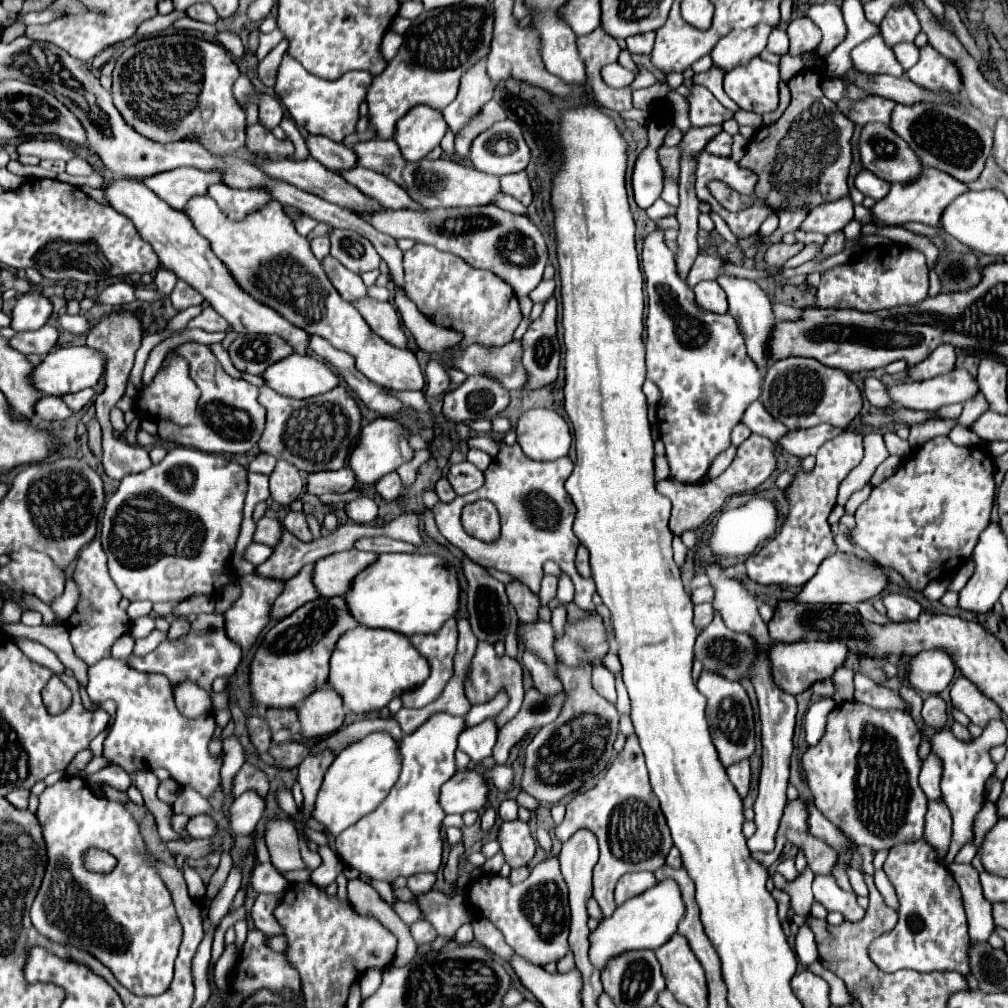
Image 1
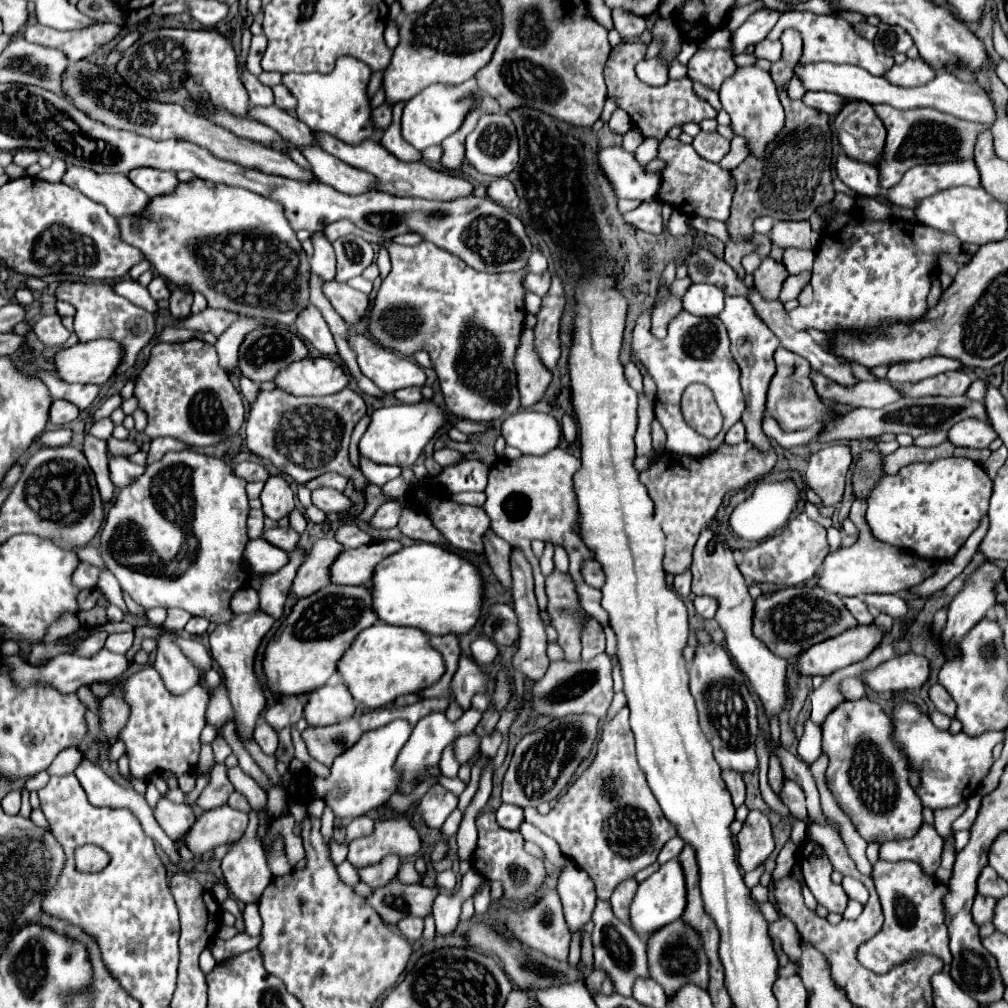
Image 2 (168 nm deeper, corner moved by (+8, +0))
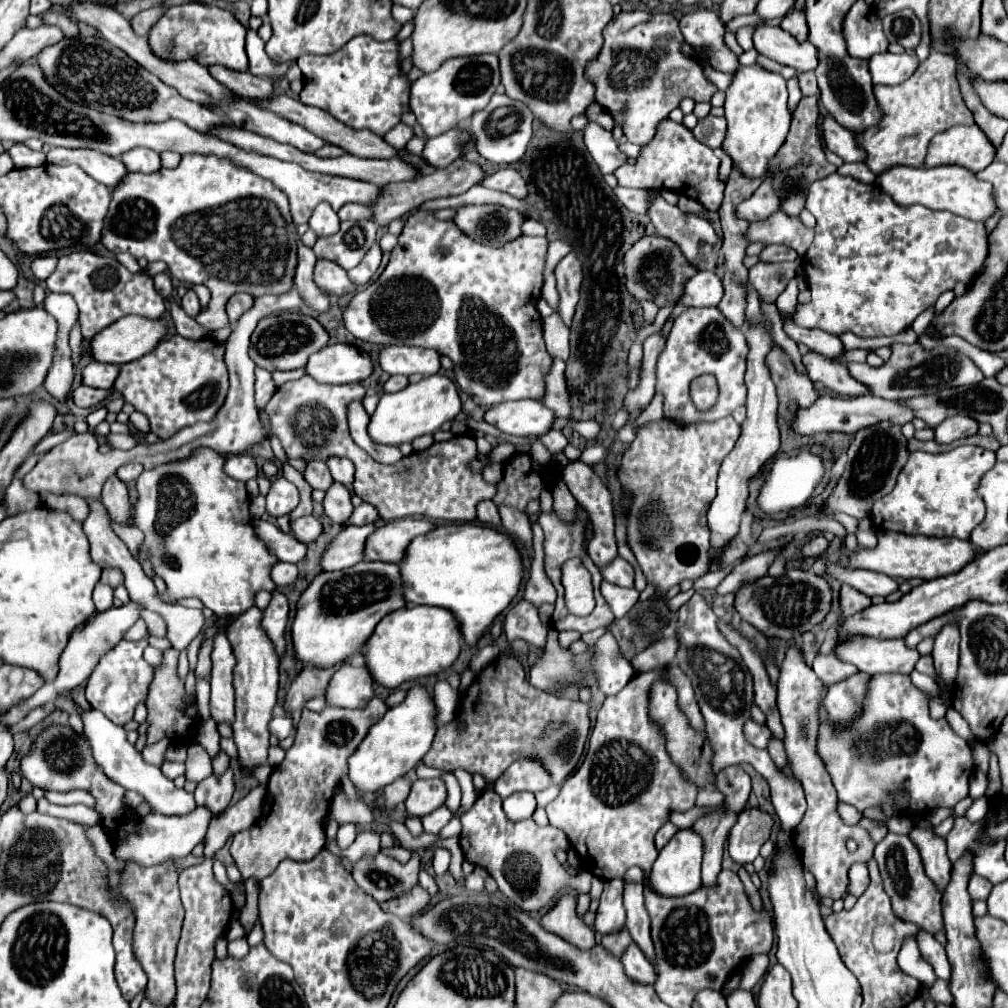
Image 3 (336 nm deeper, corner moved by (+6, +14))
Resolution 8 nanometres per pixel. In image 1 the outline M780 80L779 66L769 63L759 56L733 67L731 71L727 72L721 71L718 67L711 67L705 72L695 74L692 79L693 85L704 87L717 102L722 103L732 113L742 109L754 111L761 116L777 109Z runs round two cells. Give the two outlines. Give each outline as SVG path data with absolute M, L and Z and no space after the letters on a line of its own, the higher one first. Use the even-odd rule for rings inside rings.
M756 56L725 72L724 91L742 110L764 116L777 109L779 66Z
M711 67L709 70L695 74L693 76L693 85L704 87L705 90L708 90L709 94L713 95L713 98L717 102L722 103L726 109L736 113L740 111L740 106L737 105L735 101L732 101L728 97L726 91L724 91L723 79L725 77L725 72L718 69L718 67Z

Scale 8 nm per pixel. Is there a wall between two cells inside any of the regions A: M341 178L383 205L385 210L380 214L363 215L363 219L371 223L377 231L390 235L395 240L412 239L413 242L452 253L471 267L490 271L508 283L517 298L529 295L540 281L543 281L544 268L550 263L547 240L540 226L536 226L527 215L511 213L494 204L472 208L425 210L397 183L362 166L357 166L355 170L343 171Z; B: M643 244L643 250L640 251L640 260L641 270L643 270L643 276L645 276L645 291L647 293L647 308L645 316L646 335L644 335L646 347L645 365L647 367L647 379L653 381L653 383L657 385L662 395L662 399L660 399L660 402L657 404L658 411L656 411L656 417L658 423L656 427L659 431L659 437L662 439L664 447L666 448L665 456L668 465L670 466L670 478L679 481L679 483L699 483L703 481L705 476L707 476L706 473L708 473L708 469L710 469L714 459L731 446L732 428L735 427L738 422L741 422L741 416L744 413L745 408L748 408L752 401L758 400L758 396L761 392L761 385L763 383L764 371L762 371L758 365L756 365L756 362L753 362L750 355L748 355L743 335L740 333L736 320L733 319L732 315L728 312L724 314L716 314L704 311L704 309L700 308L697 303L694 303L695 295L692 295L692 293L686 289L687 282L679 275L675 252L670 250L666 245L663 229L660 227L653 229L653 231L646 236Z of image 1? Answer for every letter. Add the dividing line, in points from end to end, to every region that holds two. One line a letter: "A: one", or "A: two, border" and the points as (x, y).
A: two, border (385, 208), (393, 210), (425, 210)
B: one

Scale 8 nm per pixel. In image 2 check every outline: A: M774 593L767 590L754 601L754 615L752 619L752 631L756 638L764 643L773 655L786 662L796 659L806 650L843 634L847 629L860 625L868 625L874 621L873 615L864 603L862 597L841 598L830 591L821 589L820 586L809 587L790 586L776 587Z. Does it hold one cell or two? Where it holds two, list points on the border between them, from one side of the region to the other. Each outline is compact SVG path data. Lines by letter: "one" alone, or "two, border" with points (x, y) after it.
A: two, border (842, 598), (841, 601), (857, 623)

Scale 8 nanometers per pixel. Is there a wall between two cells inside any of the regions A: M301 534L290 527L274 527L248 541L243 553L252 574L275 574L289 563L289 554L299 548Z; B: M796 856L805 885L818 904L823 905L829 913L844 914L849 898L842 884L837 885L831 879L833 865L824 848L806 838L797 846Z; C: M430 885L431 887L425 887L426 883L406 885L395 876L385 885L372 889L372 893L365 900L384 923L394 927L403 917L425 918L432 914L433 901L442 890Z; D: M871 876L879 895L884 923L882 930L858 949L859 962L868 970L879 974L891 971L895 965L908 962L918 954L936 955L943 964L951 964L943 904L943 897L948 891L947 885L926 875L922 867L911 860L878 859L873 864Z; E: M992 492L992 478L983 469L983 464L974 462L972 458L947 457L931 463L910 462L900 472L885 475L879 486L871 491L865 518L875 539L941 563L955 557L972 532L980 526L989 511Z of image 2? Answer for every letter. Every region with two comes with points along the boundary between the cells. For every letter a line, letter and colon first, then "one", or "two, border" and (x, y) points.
A: two, border (260, 536), (275, 546), (289, 553)
B: one
C: one
D: one
E: one

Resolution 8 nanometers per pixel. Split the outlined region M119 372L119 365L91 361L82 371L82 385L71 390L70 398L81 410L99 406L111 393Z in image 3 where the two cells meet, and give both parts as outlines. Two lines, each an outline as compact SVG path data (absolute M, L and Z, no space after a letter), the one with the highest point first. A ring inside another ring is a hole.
M91 361L82 371L82 384L95 389L111 390L119 372L119 365Z
M80 385L71 390L70 398L73 403L81 410L88 410L99 406L101 401L105 399L111 390L95 389L93 387L87 387L87 385Z

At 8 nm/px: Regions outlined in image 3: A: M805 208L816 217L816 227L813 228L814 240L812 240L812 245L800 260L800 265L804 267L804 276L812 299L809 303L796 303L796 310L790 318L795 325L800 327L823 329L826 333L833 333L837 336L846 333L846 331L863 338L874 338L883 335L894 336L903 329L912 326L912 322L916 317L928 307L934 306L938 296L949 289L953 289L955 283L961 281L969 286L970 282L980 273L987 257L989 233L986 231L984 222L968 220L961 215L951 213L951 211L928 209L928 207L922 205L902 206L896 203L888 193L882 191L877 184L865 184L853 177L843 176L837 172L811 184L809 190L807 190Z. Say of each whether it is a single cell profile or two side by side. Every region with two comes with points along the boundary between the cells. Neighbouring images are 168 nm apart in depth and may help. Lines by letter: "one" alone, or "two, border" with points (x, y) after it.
A: one

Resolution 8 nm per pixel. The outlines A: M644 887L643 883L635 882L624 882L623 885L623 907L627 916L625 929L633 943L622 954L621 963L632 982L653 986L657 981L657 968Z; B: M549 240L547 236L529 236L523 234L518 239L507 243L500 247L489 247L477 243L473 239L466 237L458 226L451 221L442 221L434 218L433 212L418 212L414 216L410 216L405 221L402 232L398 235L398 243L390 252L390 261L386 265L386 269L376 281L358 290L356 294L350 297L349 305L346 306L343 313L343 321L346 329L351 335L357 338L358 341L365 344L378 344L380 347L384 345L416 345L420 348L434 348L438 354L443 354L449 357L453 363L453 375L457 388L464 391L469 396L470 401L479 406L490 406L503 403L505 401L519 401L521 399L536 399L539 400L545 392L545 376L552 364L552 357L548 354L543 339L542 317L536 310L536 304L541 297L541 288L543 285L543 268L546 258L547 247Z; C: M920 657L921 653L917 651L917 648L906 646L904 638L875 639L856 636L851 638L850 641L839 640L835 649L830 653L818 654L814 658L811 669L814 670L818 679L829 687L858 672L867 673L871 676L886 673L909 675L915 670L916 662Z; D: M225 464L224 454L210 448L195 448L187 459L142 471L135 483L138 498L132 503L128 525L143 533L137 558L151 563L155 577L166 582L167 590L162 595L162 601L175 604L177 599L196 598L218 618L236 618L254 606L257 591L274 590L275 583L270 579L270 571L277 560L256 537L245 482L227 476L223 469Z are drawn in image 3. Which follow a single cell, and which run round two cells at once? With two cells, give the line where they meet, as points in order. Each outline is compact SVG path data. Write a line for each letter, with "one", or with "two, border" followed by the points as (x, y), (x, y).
A: two, border (633, 943), (643, 954), (654, 964)
B: one
C: two, border (833, 651), (846, 661), (859, 671)
D: one

